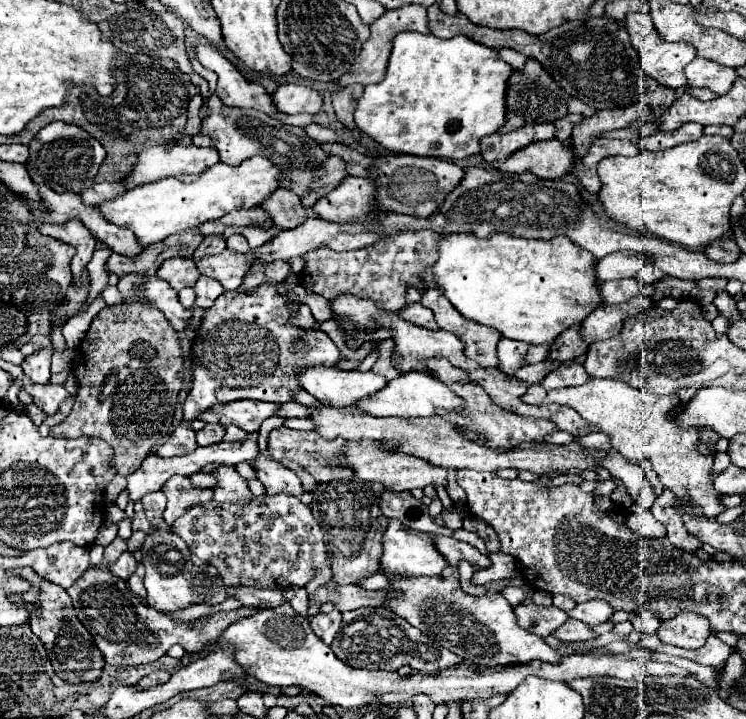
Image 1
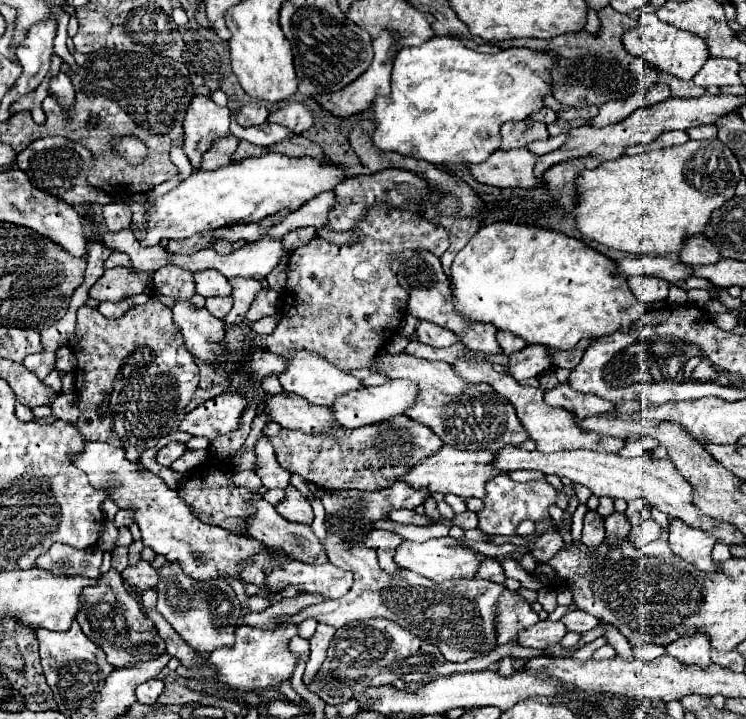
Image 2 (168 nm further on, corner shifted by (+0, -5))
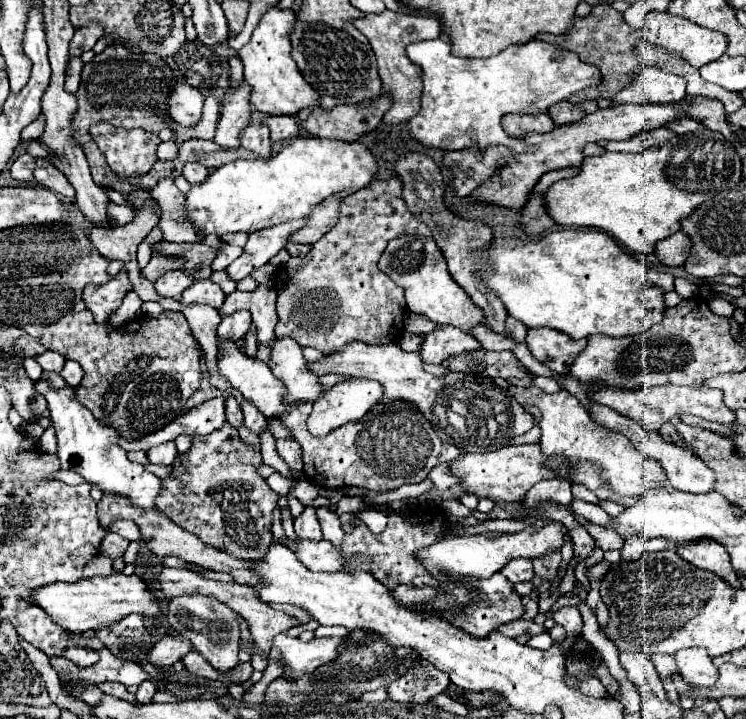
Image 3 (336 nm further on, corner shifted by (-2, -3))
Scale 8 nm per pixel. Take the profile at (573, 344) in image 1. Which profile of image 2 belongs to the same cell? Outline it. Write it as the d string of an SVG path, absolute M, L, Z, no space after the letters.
M531 344L525 350L511 354L509 358L511 358L511 362L505 368L505 372L515 376L517 380L525 380L525 378L537 376L537 374L553 368L551 350L541 344Z

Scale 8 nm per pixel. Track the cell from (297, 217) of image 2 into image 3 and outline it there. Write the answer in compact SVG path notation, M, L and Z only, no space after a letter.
M305 218L249 234L249 242L243 248L243 254L227 266L225 270L227 276L233 282L239 282L259 266L267 264L287 244L289 234L293 234L293 230L299 230L303 224L305 224Z

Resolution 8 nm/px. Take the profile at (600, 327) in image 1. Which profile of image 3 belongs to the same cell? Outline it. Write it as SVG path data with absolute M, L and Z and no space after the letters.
M529 328L525 340L533 358L543 362L557 374L567 374L573 358L585 348L587 340L573 340L567 334L553 328Z

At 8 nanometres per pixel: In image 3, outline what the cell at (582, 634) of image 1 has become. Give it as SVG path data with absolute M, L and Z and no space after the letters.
M515 620L515 622L507 622L503 626L497 626L497 632L507 636L507 638L513 638L517 640L519 644L525 644L529 638L533 638L535 634L541 634L545 632L543 626L535 624L535 622L525 622L525 620Z

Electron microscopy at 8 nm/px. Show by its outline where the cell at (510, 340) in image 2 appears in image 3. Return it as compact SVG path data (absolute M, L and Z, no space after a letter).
M513 316L507 318L507 330L509 330L509 334L515 338L515 342L523 342L523 340L525 340L525 330L527 330L527 326L525 326L523 322L517 322Z

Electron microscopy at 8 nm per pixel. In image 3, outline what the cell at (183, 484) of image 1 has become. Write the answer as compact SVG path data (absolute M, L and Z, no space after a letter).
M225 422L213 434L194 436L191 448L185 453L178 454L172 464L171 473L161 480L161 493L155 500L155 506L171 522L175 522L183 530L195 534L205 544L219 548L219 550L225 548L227 554L231 554L239 560L261 562L261 560L265 560L265 554L269 552L269 546L273 544L271 514L279 500L279 494L275 494L267 486L265 478L261 478L257 474L257 468L261 464L263 464L263 460L261 460L259 444L243 442L239 438L239 432Z

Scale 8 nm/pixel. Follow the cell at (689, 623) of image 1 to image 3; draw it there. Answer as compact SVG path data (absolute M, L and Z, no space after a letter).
M701 648L679 650L675 654L675 662L679 668L681 680L691 688L715 686L715 682L719 678L719 672L713 666L713 660L709 658L707 650L701 650Z

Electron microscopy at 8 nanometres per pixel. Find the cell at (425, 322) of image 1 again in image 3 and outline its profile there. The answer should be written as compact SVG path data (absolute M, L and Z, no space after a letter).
M439 326L435 332L425 336L425 344L421 348L421 358L429 364L441 364L443 358L451 354L459 354L465 350L477 350L481 348L479 340L475 340L471 334L453 328L453 326Z

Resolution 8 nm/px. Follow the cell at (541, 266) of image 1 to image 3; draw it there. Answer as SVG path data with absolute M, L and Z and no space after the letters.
M555 230L551 234L547 234L545 238L541 240L519 240L519 238L513 238L513 236L497 236L491 244L489 250L483 252L489 260L489 264L485 266L485 270L481 272L483 280L487 282L487 286L497 292L497 296L503 300L507 312L511 316L515 316L517 320L521 320L527 328L533 328L533 326L549 326L553 330L561 330L565 334L569 334L571 338L589 338L593 334L605 334L605 336L613 336L613 338L621 338L621 336L635 336L635 334L641 334L641 332L647 332L653 324L659 324L661 318L663 318L663 312L665 312L665 304L663 304L663 290L659 286L653 286L649 280L647 280L647 268L635 260L631 254L623 252L615 240L605 234L605 232L599 232L599 230Z

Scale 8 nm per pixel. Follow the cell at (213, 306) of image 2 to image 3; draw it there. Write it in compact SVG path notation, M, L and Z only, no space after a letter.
M259 284L253 292L239 292L235 290L225 298L225 304L221 306L221 314L229 316L237 310L249 310L253 316L253 324L257 328L259 336L259 350L257 358L263 362L269 362L269 348L267 342L275 338L275 324L277 324L277 314L275 314L275 298L277 292L273 286Z

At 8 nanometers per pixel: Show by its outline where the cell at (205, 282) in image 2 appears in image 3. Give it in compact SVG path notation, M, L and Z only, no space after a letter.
M201 280L195 282L189 290L185 290L185 294L181 296L181 304L189 306L189 304L207 304L211 308L221 308L225 300L225 294L219 290L217 284L213 284L211 280Z

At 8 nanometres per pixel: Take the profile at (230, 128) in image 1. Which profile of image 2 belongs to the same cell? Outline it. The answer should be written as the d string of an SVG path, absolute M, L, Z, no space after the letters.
M195 96L183 120L185 128L183 148L193 166L199 164L199 156L207 152L213 146L213 142L217 142L223 136L231 136L229 124L231 124L229 108L217 106L207 96Z

